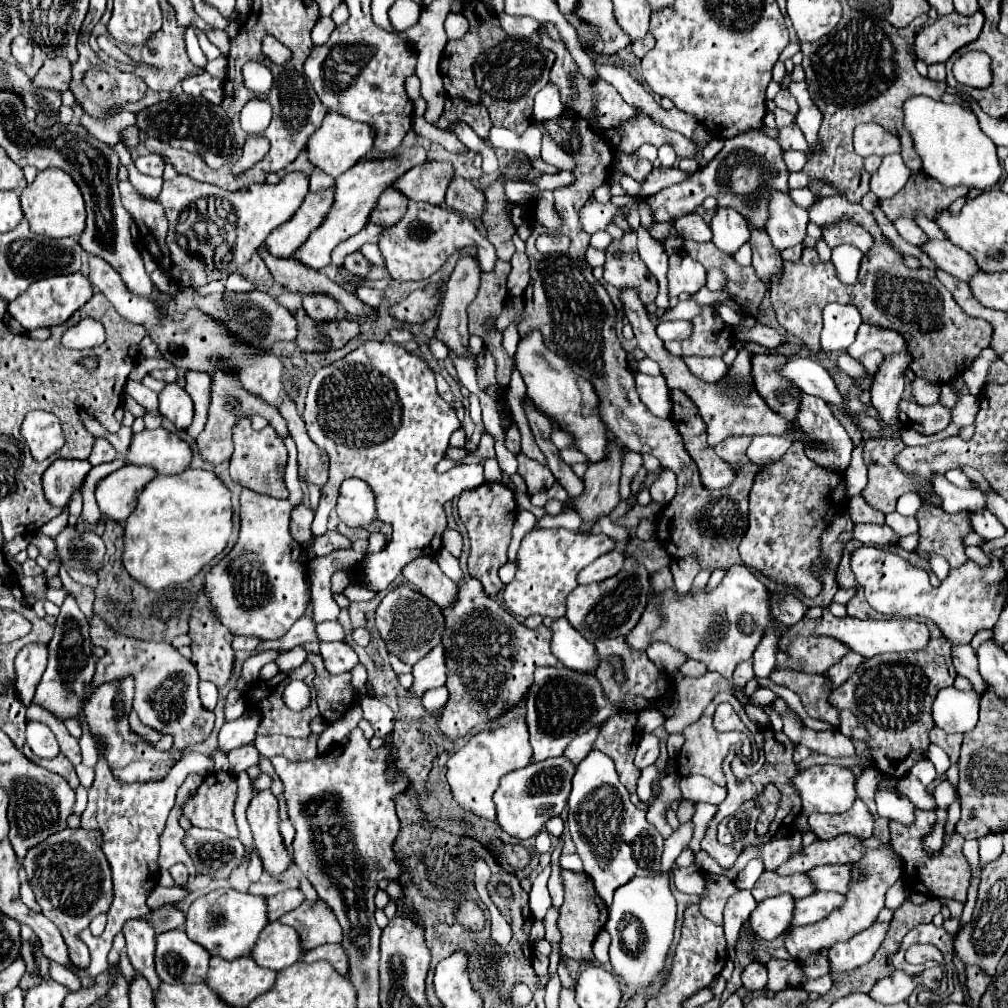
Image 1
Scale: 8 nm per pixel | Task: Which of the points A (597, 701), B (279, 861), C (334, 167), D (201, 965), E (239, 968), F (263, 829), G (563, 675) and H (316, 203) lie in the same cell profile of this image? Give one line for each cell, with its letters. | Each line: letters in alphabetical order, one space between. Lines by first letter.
A G
B F
C
D
E
H

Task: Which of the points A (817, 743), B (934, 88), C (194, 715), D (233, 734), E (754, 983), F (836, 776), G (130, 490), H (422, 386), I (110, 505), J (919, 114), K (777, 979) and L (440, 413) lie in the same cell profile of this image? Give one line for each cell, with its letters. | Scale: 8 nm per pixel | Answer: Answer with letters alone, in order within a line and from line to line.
A
B
C
D
E
F
G I
H L
J
K

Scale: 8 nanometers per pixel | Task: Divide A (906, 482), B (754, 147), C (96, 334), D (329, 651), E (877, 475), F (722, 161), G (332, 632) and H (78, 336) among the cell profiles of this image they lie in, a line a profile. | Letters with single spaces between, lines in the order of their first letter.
A E
B F
C H
D
G

